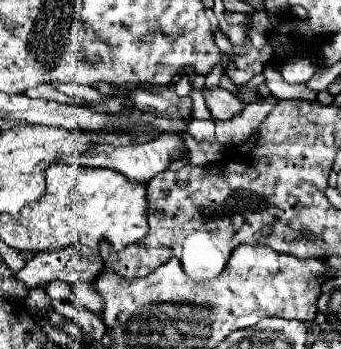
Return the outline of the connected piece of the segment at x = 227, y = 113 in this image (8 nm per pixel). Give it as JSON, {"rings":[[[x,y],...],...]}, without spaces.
{"rings":[[[221,87],[205,89],[203,95],[205,95],[205,101],[207,101],[207,109],[211,111],[211,115],[215,119],[223,119],[223,121],[233,119],[245,107],[245,103],[235,93],[227,91],[227,89],[221,89]]]}

